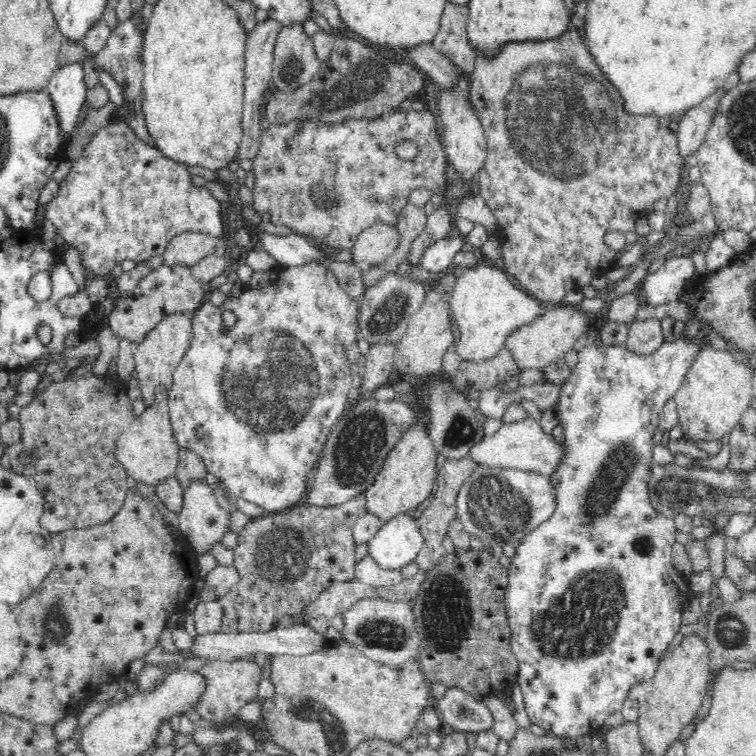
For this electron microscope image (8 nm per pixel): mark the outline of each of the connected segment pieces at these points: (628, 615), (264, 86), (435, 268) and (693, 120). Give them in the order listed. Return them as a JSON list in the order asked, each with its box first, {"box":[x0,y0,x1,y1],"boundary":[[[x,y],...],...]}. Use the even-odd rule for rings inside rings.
[{"box":[506,339,700,737],"boundary":[[[588,339],[587,345],[578,351],[578,363],[572,370],[570,377],[561,385],[559,389],[558,399],[556,404],[558,404],[558,419],[559,424],[562,426],[562,434],[564,434],[564,442],[562,442],[561,447],[563,448],[563,454],[559,456],[558,463],[555,464],[554,470],[548,474],[548,479],[550,479],[550,484],[554,487],[555,496],[555,508],[553,514],[544,523],[541,523],[534,530],[525,534],[521,539],[521,543],[516,546],[515,555],[510,558],[510,584],[506,586],[506,614],[508,614],[508,626],[510,626],[510,642],[512,642],[512,650],[514,650],[514,656],[518,661],[518,676],[517,684],[522,692],[523,701],[525,702],[525,711],[529,716],[529,720],[532,724],[544,728],[546,731],[555,734],[556,736],[566,736],[566,737],[577,737],[584,736],[585,734],[593,735],[597,734],[597,731],[604,724],[604,720],[608,718],[608,714],[612,714],[614,710],[621,710],[624,700],[630,694],[630,691],[634,691],[637,687],[643,683],[649,683],[652,674],[656,671],[656,668],[660,665],[659,657],[664,653],[667,654],[669,647],[677,640],[679,636],[679,627],[681,621],[681,611],[683,603],[689,599],[690,590],[686,586],[686,576],[680,571],[676,570],[674,564],[672,564],[672,544],[674,544],[675,536],[675,524],[673,520],[668,520],[668,516],[658,512],[652,504],[649,495],[649,484],[651,482],[651,476],[653,471],[653,450],[655,444],[653,442],[654,432],[659,422],[659,415],[661,414],[662,408],[675,396],[675,393],[679,390],[679,387],[683,384],[683,379],[686,373],[686,368],[690,366],[690,362],[694,360],[694,354],[700,350],[700,347],[696,345],[690,345],[690,341],[682,341],[675,339],[673,342],[663,341],[663,343],[652,353],[652,354],[638,354],[628,350],[625,346],[616,345],[605,345],[602,341],[593,339]],[[654,520],[658,520],[658,526],[660,530],[652,530],[650,524],[654,524]]]},{"box":[237,18,282,159],"boundary":[[[268,18],[264,22],[258,22],[256,28],[249,32],[248,44],[245,50],[245,66],[244,66],[244,98],[242,126],[243,134],[239,144],[239,152],[237,159],[253,159],[259,146],[259,138],[261,136],[260,120],[263,117],[264,94],[268,90],[273,75],[273,58],[272,47],[274,47],[275,39],[282,26],[280,23]]]},{"box":[416,233,467,274],"boundary":[[[455,233],[428,244],[416,264],[431,273],[439,274],[453,267],[455,254],[465,247],[467,245],[463,242],[463,236]]]},{"box":[676,97,718,157],"boundary":[[[717,97],[705,98],[698,106],[688,108],[678,117],[679,128],[676,133],[682,157],[698,150],[704,134],[718,112],[718,101]]]}]

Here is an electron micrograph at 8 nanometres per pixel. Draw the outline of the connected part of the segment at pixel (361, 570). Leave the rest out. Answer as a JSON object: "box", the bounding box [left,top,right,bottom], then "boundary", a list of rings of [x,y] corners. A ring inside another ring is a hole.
{"box":[351,554,402,588],"boundary":[[[369,554],[354,562],[351,580],[358,581],[373,588],[387,587],[402,581],[400,569],[382,568]]]}

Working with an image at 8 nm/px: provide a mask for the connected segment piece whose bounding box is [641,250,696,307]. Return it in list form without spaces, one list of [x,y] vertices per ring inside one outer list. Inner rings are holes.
[[[678,250],[665,257],[664,264],[647,275],[641,285],[649,306],[656,307],[678,299],[685,282],[692,278],[696,270],[690,252]]]

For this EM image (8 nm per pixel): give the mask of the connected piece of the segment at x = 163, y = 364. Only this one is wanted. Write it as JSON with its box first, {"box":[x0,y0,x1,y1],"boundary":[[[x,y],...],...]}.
{"box":[134,310,191,407],"boundary":[[[172,310],[170,314],[162,317],[146,336],[138,342],[137,350],[134,353],[135,370],[137,380],[140,380],[142,388],[142,399],[146,402],[146,407],[154,404],[156,394],[154,390],[159,385],[170,388],[173,382],[173,373],[182,354],[186,352],[191,338],[191,317],[189,313],[180,310]]]}

